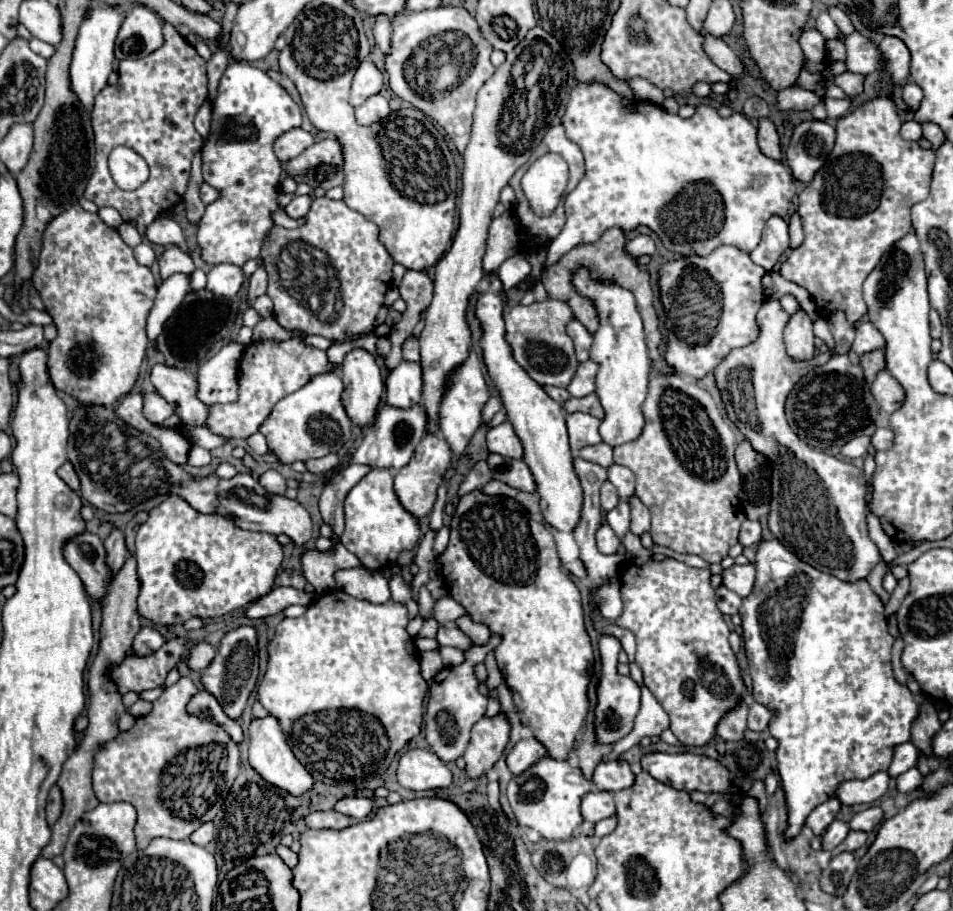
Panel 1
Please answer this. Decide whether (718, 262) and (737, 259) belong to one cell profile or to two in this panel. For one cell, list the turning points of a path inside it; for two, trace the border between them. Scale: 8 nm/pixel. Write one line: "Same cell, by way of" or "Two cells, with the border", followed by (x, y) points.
Same cell, by way of (732, 269)

